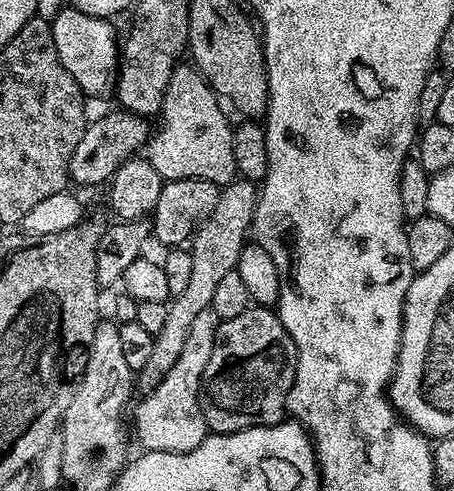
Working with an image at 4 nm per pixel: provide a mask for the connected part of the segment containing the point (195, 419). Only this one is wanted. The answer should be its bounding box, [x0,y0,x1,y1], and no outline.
[133,307,219,452]

